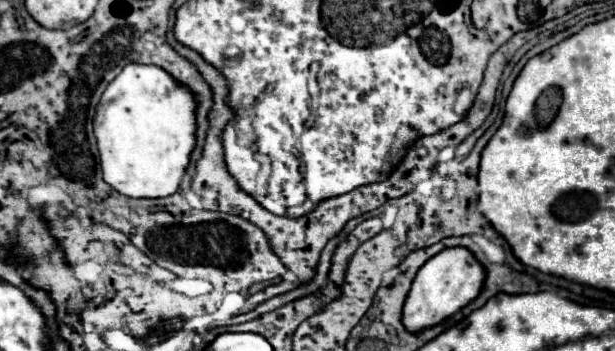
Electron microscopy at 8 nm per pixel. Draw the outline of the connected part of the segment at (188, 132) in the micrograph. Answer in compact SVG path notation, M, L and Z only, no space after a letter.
M129 63L107 85L93 119L97 147L101 155L103 179L121 195L127 197L169 197L179 189L179 183L189 165L189 155L195 147L195 97L187 87L177 83L157 65Z

